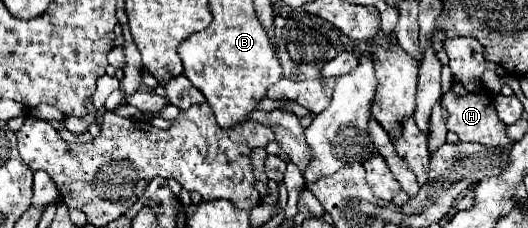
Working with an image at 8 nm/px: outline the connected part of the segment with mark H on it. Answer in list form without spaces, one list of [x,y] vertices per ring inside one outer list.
[[[455,37],[443,43],[443,49],[449,55],[449,67],[453,73],[453,85],[441,97],[441,107],[447,111],[447,131],[453,131],[463,141],[475,141],[487,147],[511,147],[511,139],[507,137],[507,125],[499,119],[493,97],[489,89],[481,83],[481,75],[487,69],[487,61],[483,59],[483,47],[477,39],[471,37]]]

